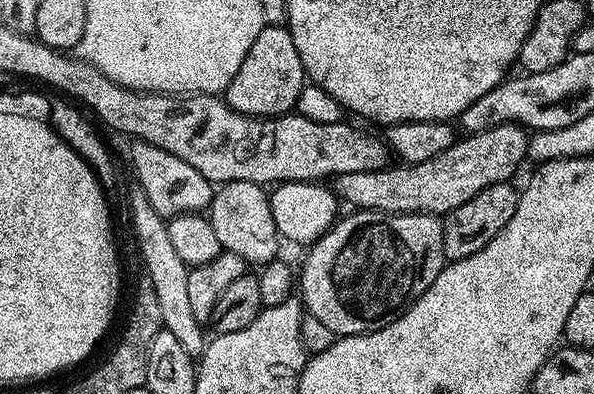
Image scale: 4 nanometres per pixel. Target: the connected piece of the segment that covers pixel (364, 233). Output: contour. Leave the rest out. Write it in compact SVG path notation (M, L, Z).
M363 208L351 211L351 213L351 216L343 215L333 228L309 245L307 252L310 253L307 254L306 261L302 264L302 272L300 268L296 276L297 285L300 287L300 299L305 311L309 315L320 318L320 322L324 322L324 326L328 326L328 330L332 330L335 337L359 336L365 332L374 332L377 328L383 328L385 324L390 324L397 316L407 312L416 302L416 298L420 298L424 294L424 290L428 290L428 286L432 286L432 282L436 282L436 274L440 274L440 270L448 263L444 254L442 222L437 215L428 212L379 212L376 208Z

